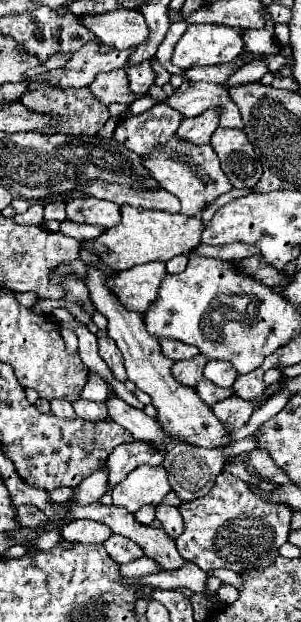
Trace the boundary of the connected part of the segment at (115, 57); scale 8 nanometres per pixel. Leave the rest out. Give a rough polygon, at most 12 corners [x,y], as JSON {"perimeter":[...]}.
{"perimeter":[[89,40],[73,54],[65,72],[45,80],[83,88],[99,72],[123,68],[135,48],[101,52]]}

